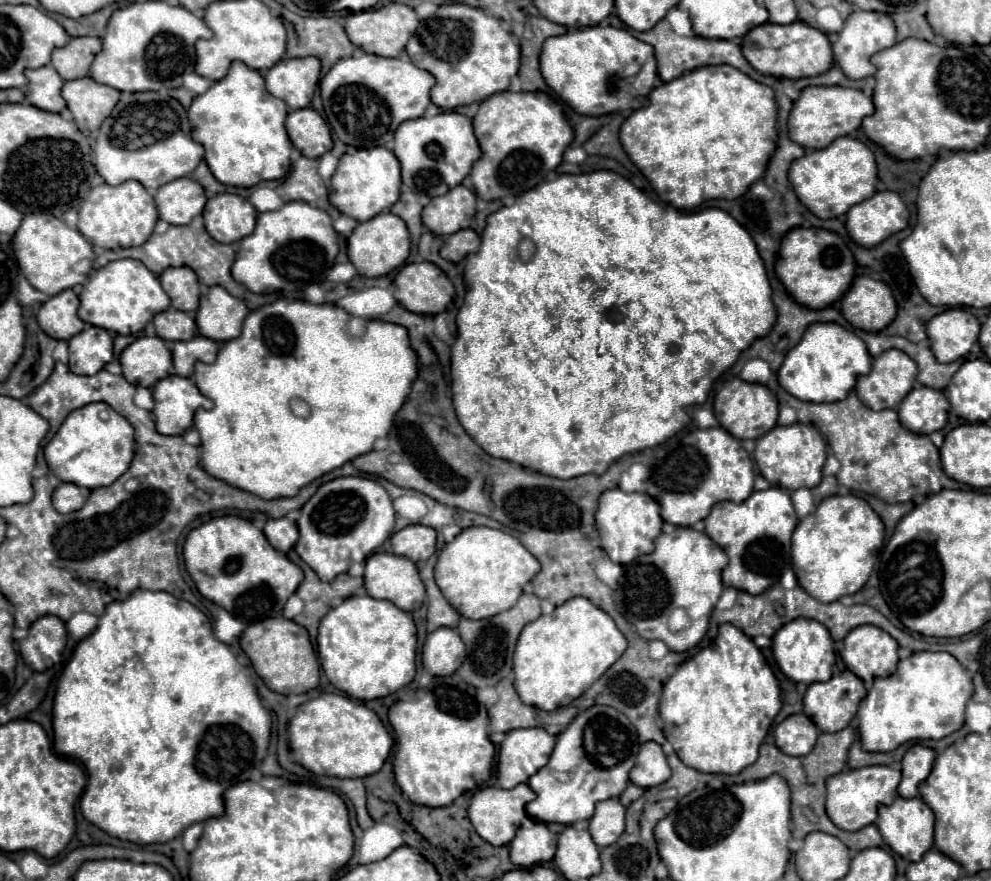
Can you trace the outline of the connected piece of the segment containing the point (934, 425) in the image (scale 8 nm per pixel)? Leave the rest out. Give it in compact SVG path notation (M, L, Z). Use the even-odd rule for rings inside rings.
M915 387L899 405L899 421L905 429L919 435L929 435L943 429L947 423L949 401L939 389Z

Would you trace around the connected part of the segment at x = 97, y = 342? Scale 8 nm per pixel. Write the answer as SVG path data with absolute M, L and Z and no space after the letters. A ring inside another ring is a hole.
M89 325L69 339L69 369L77 375L95 375L113 361L113 337L101 327Z

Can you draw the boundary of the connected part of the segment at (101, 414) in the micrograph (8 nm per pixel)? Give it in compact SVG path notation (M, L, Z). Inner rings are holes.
M89 403L67 415L43 453L49 469L61 481L87 489L107 487L127 471L133 459L133 427L107 403Z

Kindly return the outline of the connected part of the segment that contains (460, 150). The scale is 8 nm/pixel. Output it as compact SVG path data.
M443 111L435 117L419 117L399 125L395 131L395 157L401 163L403 183L415 193L427 193L437 197L447 193L447 189L459 185L463 177L469 175L473 163L479 159L481 151L473 135L471 121L455 111Z

